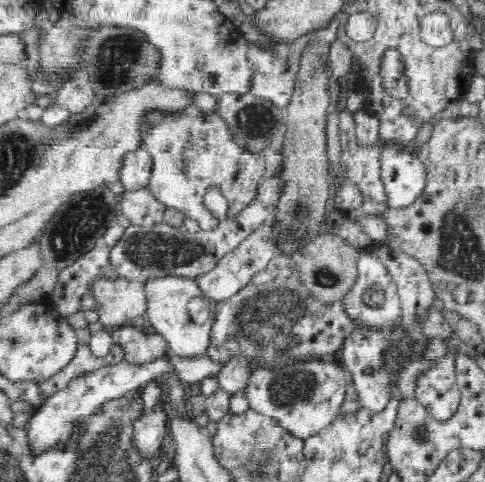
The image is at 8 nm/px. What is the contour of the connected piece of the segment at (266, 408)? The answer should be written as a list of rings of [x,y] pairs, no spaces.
[[[332,361],[307,363],[304,365],[291,365],[289,368],[270,370],[259,369],[252,372],[246,394],[250,401],[250,409],[258,410],[259,414],[274,416],[279,424],[302,440],[318,435],[324,428],[327,428],[334,419],[341,413],[341,407],[345,400],[346,386],[349,378],[342,370],[340,364]]]

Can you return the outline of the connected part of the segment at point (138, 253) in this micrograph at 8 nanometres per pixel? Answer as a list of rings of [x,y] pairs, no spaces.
[[[260,188],[260,194],[256,194],[256,196],[233,218],[233,219],[221,219],[221,223],[218,224],[216,228],[210,229],[210,230],[200,230],[197,232],[187,232],[180,230],[180,227],[174,227],[168,223],[165,223],[164,221],[158,222],[158,224],[153,224],[153,226],[141,226],[130,223],[129,226],[126,226],[124,228],[124,232],[120,238],[118,238],[118,241],[114,246],[109,247],[109,253],[108,253],[108,262],[109,265],[112,267],[113,272],[115,272],[118,279],[125,279],[130,284],[132,282],[138,282],[140,284],[143,284],[146,286],[150,280],[156,280],[156,278],[170,278],[170,276],[175,276],[176,278],[188,278],[193,279],[197,274],[200,274],[201,272],[210,270],[214,265],[215,262],[225,254],[228,254],[233,248],[236,248],[247,236],[250,236],[252,232],[256,232],[256,230],[260,230],[262,226],[269,220],[270,216],[273,214],[273,208],[276,204],[276,196],[274,196],[274,193],[262,193],[262,188]]]

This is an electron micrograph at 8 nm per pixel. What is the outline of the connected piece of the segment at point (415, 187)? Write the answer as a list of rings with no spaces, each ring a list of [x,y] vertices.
[[[398,142],[380,143],[380,181],[385,192],[387,207],[400,208],[422,192],[426,171],[419,159],[406,154]]]

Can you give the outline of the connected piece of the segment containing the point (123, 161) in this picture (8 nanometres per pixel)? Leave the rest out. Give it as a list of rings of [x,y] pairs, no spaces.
[[[140,148],[130,149],[119,160],[118,180],[125,191],[138,191],[147,187],[150,169],[150,155]]]

